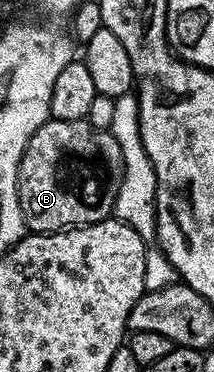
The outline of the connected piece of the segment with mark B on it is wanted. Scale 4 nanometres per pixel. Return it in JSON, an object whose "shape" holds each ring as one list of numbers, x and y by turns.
{"shape":[[50,118,31,136,17,169,17,195,26,227,38,234,51,234,103,221,114,213,124,175,123,152,113,133,96,130,88,120]]}

